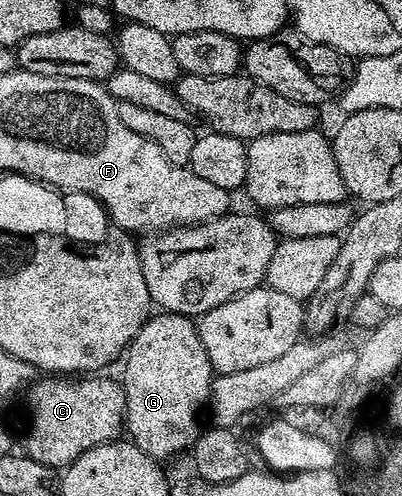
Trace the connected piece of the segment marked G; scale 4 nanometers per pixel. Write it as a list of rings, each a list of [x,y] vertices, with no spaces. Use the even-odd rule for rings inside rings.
[[[154,313],[136,333],[136,337],[124,352],[126,368],[120,374],[120,382],[126,394],[125,430],[141,451],[153,459],[167,461],[181,451],[189,452],[198,440],[198,414],[210,402],[210,387],[214,384],[215,370],[204,353],[204,345],[198,336],[195,320],[189,315]]]

